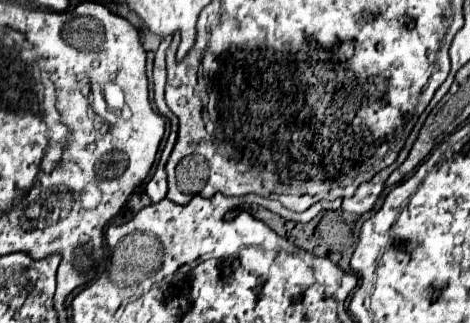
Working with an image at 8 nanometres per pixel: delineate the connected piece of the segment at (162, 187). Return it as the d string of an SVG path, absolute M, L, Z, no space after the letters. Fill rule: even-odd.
M164 153L164 157L158 161L158 167L156 167L152 179L146 183L146 195L152 199L152 203L162 201L162 199L166 197L166 191L168 191L168 187L166 187L166 171L164 171L164 165L166 165L166 153Z

